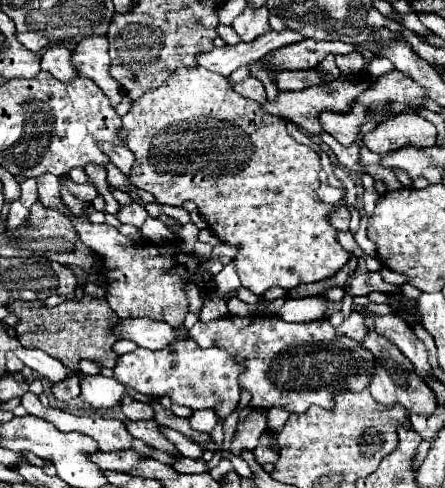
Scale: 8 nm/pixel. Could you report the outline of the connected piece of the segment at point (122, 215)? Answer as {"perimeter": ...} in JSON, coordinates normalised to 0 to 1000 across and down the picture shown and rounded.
{"perimeter":[[[292,412],[288,420],[270,424],[265,441],[261,441],[274,457],[292,457],[292,461],[306,461],[306,465],[319,465],[319,457],[328,453],[333,436],[328,436],[328,424],[306,416],[306,412]]]}

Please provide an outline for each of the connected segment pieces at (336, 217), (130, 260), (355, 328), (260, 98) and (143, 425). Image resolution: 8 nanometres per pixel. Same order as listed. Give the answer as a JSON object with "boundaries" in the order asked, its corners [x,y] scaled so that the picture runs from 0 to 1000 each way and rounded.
{"boundaries":[[[[764,420],[764,428],[755,428],[755,436],[746,436],[746,461],[760,469],[760,473],[782,473],[782,461],[787,461],[787,432]]],[[[103,355],[81,367],[85,371],[85,400],[90,412],[126,432],[139,432],[166,461],[171,477],[180,482],[184,498],[193,498],[207,514],[216,514],[229,527],[234,539],[234,572],[243,580],[243,605],[238,617],[247,621],[252,637],[274,654],[310,654],[333,650],[342,658],[369,658],[387,670],[400,670],[413,662],[413,650],[422,641],[422,613],[413,605],[413,588],[404,576],[436,576],[449,592],[463,592],[467,576],[499,551],[499,539],[490,531],[472,539],[445,535],[436,523],[422,523],[404,514],[400,502],[337,502],[328,506],[297,506],[319,490],[315,477],[297,486],[279,486],[261,465],[243,457],[204,457],[196,447],[148,436],[139,420],[135,400],[135,375],[130,363],[117,355]]],[[[787,641],[782,654],[773,654],[773,662],[760,670],[760,682],[773,682],[778,691],[791,691],[796,699],[813,699],[827,682],[827,674],[818,670],[818,654],[809,641]]],[[[557,158],[557,162],[548,162],[544,170],[526,174],[521,182],[526,182],[530,191],[539,191],[544,199],[566,203],[566,207],[575,207],[575,211],[584,211],[584,215],[598,211],[598,186],[593,186],[593,174],[589,174],[589,166],[580,166],[575,158]]],[[[283,863],[283,879],[292,879],[292,887],[306,900],[319,900],[337,916],[351,916],[351,920],[373,924],[373,928],[391,928],[396,936],[404,932],[396,912],[360,891],[351,863]]]]}

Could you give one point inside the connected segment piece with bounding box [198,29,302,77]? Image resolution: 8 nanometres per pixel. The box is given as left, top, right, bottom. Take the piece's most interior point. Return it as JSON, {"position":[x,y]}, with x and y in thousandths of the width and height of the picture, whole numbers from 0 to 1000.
{"position":[501,123]}

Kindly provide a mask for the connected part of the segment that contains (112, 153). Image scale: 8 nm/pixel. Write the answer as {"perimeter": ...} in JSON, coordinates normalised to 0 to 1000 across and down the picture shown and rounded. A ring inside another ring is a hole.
{"perimeter":[[[238,297],[238,314],[247,322],[247,330],[279,355],[288,359],[297,338],[301,338],[301,314],[288,301],[261,301],[261,297]]]}

